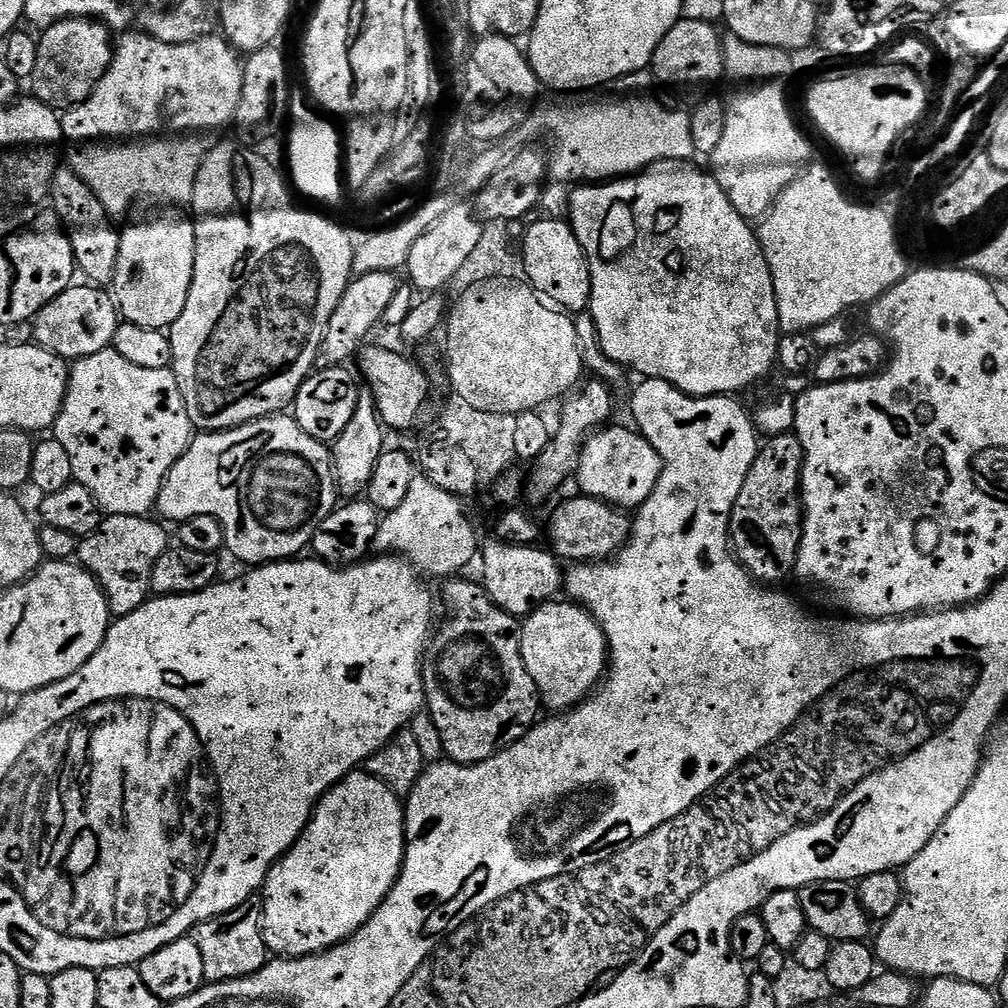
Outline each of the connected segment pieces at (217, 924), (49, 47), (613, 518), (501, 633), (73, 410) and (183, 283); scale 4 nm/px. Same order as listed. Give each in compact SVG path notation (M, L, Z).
M253 898L242 902L234 910L202 922L190 934L202 954L204 979L210 984L221 984L262 970L269 962L270 953L264 941L264 902Z
M68 19L43 29L37 39L38 57L30 81L31 95L57 110L67 110L87 100L112 60L111 31L99 21Z
M575 494L569 500L564 500L552 512L552 521L546 524L546 540L550 543L551 551L564 562L599 562L607 560L616 555L624 543L628 541L630 531L630 520L623 511L617 510L608 504L605 500L596 500L593 496Z
M452 578L447 581L444 588L444 604L448 607L448 617L444 625L435 629L434 635L428 645L427 653L422 661L424 666L424 699L426 701L427 715L431 716L434 726L438 726L438 734L442 734L442 746L445 757L449 761L458 764L477 764L494 754L498 754L503 748L508 748L514 742L518 742L527 734L535 724L542 712L542 701L538 686L534 686L534 678L526 670L526 662L522 662L522 646L520 645L521 621L510 613L504 612L498 607L485 592L479 583L472 580L460 580L464 578Z
M113 347L102 350L98 354L90 354L71 365L68 373L66 398L54 425L54 438L58 442L62 442L62 446L66 449L66 455L70 457L70 470L72 471L73 481L86 486L86 490L90 490L90 494L94 494L95 501L98 502L101 513L110 516L149 515L155 509L157 499L160 497L161 487L168 476L169 470L174 466L176 459L192 443L193 435L194 429L190 422L190 414L186 414L186 402L182 398L182 390L178 386L176 373L171 368L145 370L142 366L134 366L134 362L129 362L127 358L122 358L122 354L118 354Z
M178 210L164 212L142 225L123 229L112 294L121 317L129 324L146 329L169 329L181 317L193 284L196 257L196 227Z

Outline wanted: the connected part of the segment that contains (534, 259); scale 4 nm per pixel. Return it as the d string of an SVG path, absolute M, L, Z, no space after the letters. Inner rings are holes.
M533 219L533 224L524 236L522 255L526 257L528 264L528 270L524 273L526 280L534 280L534 285L539 285L548 292L553 305L561 309L571 305L585 311L592 302L592 275L586 254L567 219L548 219L552 220Z

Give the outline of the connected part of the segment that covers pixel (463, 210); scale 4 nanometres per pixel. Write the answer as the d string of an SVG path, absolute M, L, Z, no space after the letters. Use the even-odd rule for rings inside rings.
M471 203L449 206L446 214L442 214L442 218L438 218L438 222L434 222L418 242L414 242L414 250L410 250L406 273L412 279L411 287L420 294L444 292L451 285L454 274L462 270L466 258L470 258L470 253L478 247L485 231L485 225Z

